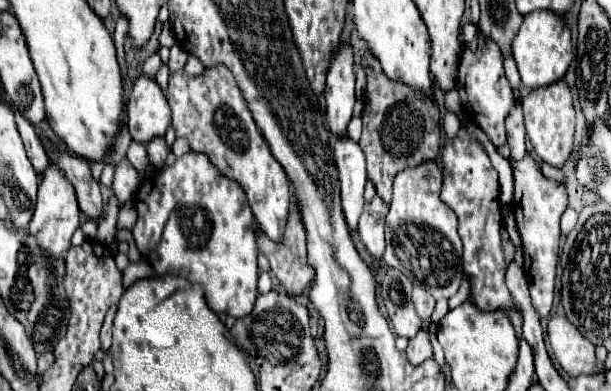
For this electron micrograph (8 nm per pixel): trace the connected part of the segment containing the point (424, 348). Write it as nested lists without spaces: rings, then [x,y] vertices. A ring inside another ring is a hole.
[[[424,328],[414,338],[410,338],[406,354],[408,354],[410,364],[420,364],[420,362],[424,362],[424,360],[428,360],[432,356],[430,336],[428,336],[428,332]]]

